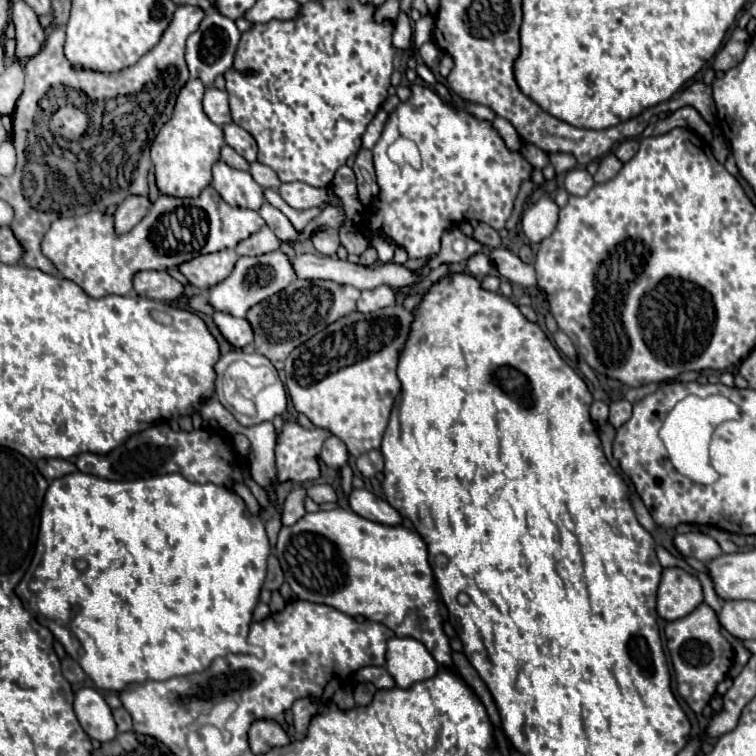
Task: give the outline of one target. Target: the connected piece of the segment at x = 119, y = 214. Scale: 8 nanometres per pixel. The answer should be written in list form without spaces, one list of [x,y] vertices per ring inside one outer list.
[[[128,197],[128,201],[122,201],[118,209],[114,211],[114,231],[116,235],[124,235],[134,225],[142,221],[142,217],[148,213],[150,201],[148,197]]]

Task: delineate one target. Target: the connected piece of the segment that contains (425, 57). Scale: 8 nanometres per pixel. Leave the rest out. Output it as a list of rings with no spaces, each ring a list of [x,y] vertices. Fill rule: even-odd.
[[[428,41],[428,43],[424,43],[424,45],[420,47],[420,57],[422,57],[422,61],[424,61],[430,69],[438,65],[438,55],[440,55],[440,49],[436,47],[434,41]]]

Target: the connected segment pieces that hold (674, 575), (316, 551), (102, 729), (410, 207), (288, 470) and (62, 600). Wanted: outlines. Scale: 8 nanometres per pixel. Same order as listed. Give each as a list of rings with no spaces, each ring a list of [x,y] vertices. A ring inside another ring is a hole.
[[[668,567],[662,573],[658,589],[658,615],[666,621],[680,619],[696,609],[704,601],[702,585],[696,575],[680,569]]]
[[[350,509],[306,513],[292,527],[282,527],[276,557],[298,599],[332,605],[338,611],[388,625],[398,637],[414,637],[426,645],[442,667],[452,667],[450,645],[442,631],[446,607],[434,591],[428,549],[416,531],[368,521]]]
[[[82,687],[76,691],[74,713],[76,713],[82,729],[92,739],[106,743],[116,737],[116,723],[114,723],[112,711],[96,689]]]
[[[412,85],[412,97],[404,103],[400,103],[392,113],[384,127],[384,133],[374,153],[374,167],[376,167],[376,183],[380,187],[378,197],[366,207],[362,231],[370,231],[374,235],[386,237],[394,241],[396,245],[404,247],[408,251],[410,259],[428,257],[440,251],[440,237],[446,229],[456,227],[462,221],[476,219],[482,223],[492,225],[494,229],[504,229],[506,219],[510,217],[514,209],[514,199],[520,191],[522,179],[530,179],[534,167],[524,159],[522,153],[510,151],[504,143],[504,139],[498,135],[498,131],[492,127],[490,121],[480,121],[474,115],[470,115],[462,105],[450,105],[444,103],[432,89],[422,85]],[[398,135],[404,135],[412,139],[422,155],[422,169],[414,171],[412,167],[400,169],[394,165],[386,153],[388,145],[398,139]]]
[[[284,423],[282,433],[276,441],[276,467],[278,481],[310,481],[318,479],[318,453],[322,443],[331,433],[322,428],[304,429],[298,423]]]
[[[76,471],[54,479],[48,487],[48,493],[44,495],[36,553],[26,575],[16,587],[16,595],[20,597],[22,605],[32,611],[44,627],[52,631],[52,635],[64,645],[66,653],[80,663],[80,667],[96,683],[98,689],[120,691],[128,683],[144,683],[150,679],[162,681],[176,675],[196,673],[200,669],[206,669],[216,657],[224,657],[228,653],[254,653],[254,647],[246,643],[246,637],[248,625],[252,621],[252,609],[258,601],[260,583],[264,583],[266,577],[268,555],[270,543],[264,523],[258,517],[246,513],[246,503],[236,493],[230,493],[224,487],[216,487],[214,483],[192,483],[178,473],[134,481],[108,481]]]

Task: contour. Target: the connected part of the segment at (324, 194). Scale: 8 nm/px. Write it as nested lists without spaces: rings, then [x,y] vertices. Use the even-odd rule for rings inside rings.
[[[302,181],[294,183],[282,183],[280,185],[280,195],[282,199],[297,210],[306,210],[322,204],[336,205],[338,197],[330,189],[320,189],[306,185]]]

